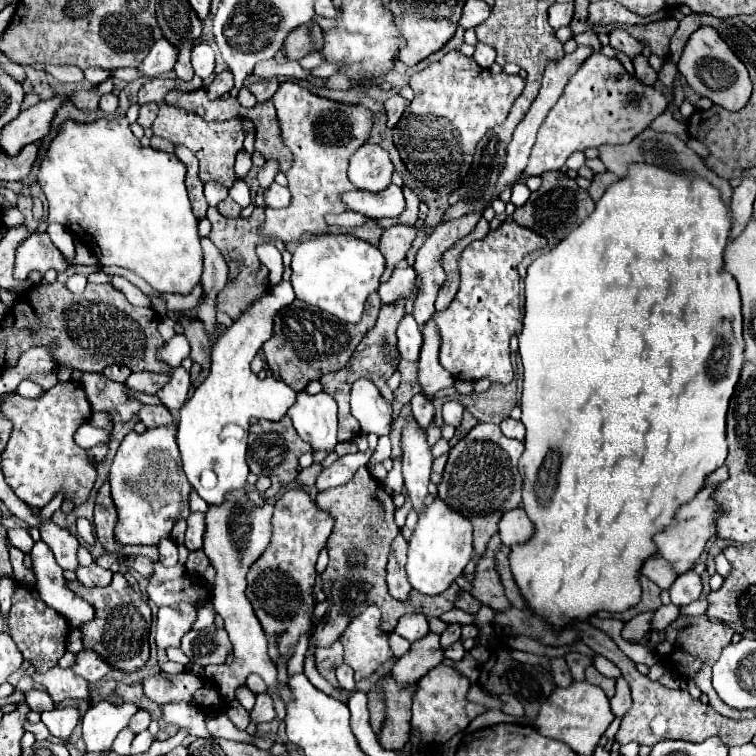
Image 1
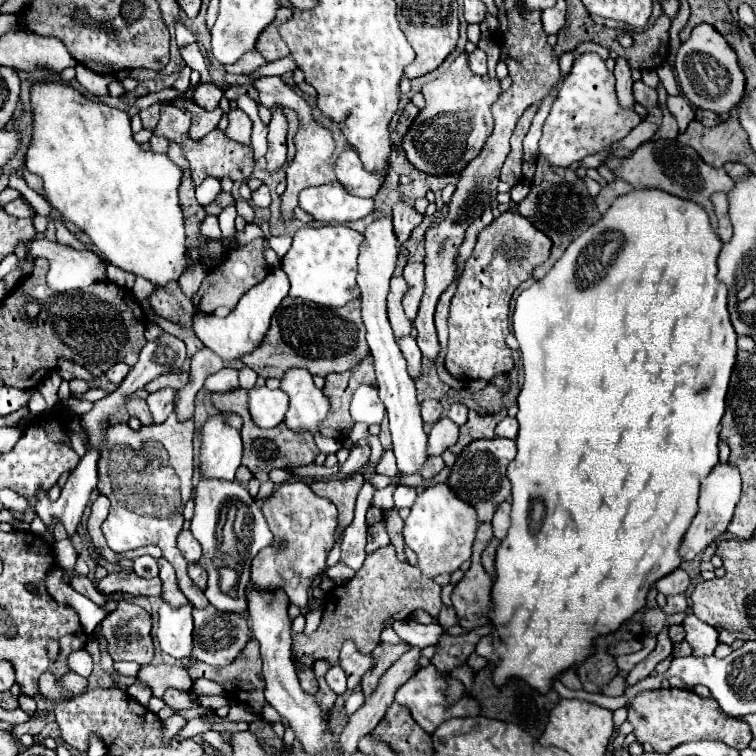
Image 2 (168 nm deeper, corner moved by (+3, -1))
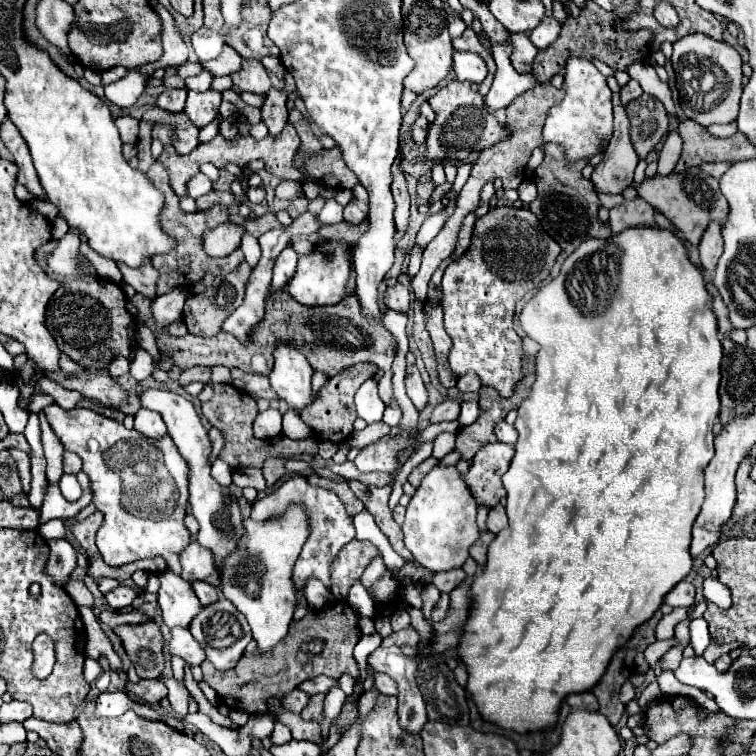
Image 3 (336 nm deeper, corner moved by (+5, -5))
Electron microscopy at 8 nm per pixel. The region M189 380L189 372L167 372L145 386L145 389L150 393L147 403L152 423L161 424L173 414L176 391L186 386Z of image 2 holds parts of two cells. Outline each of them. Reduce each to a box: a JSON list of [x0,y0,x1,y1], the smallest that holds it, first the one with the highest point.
[[145,372,189,393],[147,388,176,424]]

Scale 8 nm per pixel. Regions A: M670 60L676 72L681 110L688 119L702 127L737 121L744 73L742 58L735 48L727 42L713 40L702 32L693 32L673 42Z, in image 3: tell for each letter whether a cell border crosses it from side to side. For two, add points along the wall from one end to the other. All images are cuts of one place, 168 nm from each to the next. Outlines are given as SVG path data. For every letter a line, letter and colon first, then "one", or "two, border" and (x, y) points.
A: one

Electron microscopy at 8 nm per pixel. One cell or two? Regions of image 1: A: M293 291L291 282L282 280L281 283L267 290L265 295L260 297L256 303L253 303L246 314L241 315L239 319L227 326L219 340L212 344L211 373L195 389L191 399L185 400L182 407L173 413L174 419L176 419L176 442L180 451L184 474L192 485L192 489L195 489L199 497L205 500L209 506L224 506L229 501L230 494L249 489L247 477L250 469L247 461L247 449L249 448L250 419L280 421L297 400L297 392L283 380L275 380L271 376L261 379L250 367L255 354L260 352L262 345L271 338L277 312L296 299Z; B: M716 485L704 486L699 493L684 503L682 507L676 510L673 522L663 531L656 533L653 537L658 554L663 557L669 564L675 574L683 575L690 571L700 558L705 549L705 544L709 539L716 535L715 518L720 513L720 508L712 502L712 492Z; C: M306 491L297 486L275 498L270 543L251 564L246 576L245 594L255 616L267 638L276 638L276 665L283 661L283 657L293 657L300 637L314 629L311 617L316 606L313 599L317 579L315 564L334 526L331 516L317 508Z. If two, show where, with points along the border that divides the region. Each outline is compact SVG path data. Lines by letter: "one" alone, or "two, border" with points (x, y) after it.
A: one
B: one
C: one

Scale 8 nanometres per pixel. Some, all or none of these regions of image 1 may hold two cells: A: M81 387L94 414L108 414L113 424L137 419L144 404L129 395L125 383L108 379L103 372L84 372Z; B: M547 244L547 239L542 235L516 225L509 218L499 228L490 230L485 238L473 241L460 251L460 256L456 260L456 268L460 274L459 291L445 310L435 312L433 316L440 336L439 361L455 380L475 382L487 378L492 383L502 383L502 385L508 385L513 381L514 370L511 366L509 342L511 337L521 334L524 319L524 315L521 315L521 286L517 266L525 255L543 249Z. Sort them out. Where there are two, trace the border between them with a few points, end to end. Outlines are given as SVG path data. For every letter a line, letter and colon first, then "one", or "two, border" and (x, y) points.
A: one
B: one

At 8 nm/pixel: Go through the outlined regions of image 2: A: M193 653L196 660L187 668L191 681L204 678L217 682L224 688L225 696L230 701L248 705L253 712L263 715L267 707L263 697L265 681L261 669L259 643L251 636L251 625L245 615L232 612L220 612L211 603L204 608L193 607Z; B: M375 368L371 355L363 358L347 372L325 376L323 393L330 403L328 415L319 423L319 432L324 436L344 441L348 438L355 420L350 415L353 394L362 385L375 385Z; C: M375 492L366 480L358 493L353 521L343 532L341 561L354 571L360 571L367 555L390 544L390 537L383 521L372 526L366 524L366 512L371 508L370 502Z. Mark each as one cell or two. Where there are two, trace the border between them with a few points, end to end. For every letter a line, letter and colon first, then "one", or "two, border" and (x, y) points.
A: two, border (252, 639), (247, 642), (240, 653), (227, 665), (217, 666), (204, 661), (197, 661)
B: one
C: two, border (368, 526), (365, 537), (366, 541), (363, 547), (367, 554)

